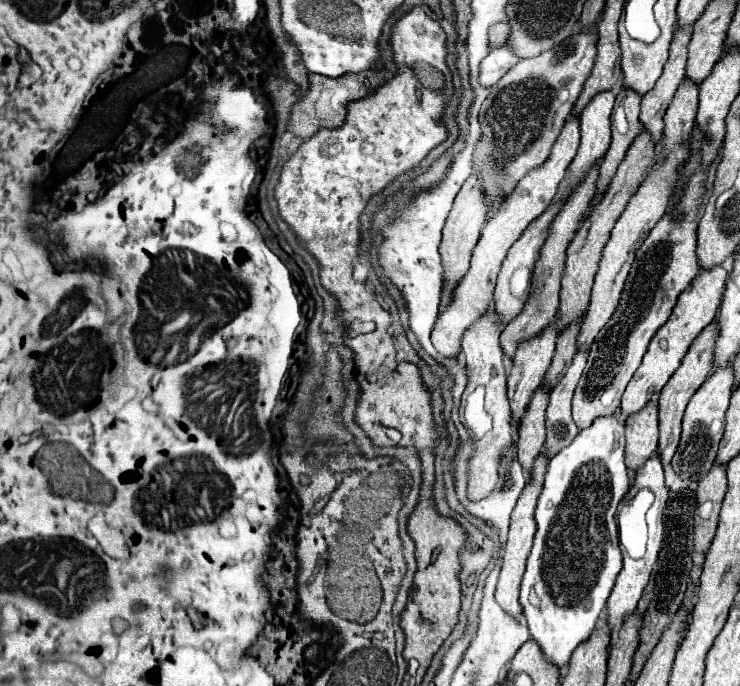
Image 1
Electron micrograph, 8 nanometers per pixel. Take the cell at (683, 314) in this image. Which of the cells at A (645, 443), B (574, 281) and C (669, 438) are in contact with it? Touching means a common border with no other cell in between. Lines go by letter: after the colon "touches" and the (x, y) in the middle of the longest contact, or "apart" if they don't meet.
A: touches (641, 407)
B: apart
C: touches (683, 357)

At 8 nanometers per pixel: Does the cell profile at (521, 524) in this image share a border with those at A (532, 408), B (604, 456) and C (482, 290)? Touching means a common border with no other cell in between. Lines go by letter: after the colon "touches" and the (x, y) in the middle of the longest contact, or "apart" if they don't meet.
A: touches (533, 461)
B: touches (534, 535)
C: apart

